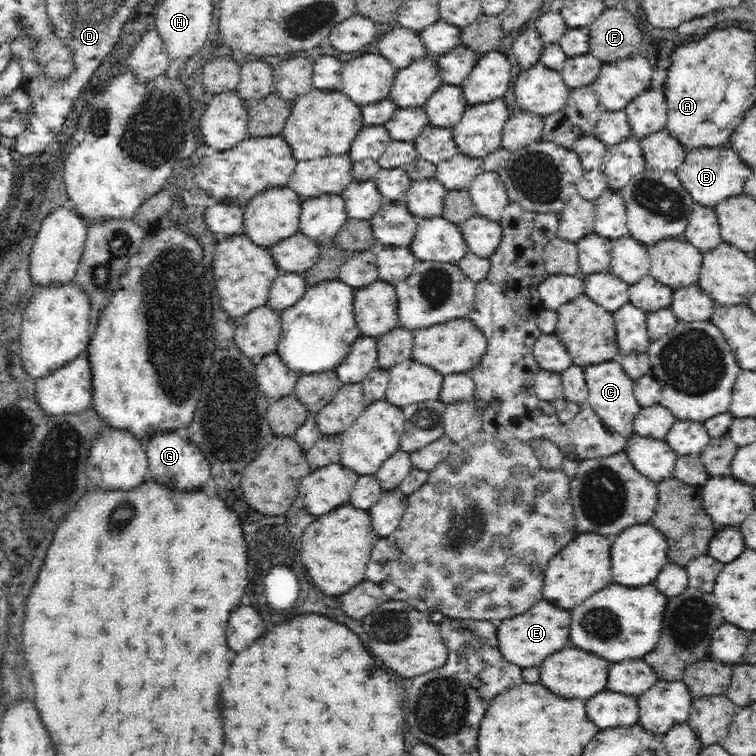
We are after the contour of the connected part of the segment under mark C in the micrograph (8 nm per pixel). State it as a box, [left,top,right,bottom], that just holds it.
[583,359,638,439]

